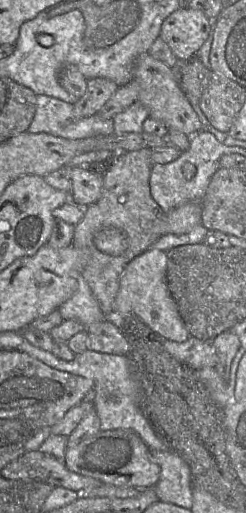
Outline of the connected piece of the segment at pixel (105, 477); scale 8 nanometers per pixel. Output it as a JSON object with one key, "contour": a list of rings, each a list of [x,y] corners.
{"contour":[[[123,429],[100,430],[76,446],[67,447],[64,464],[72,472],[119,487],[151,488],[160,477],[160,467],[151,457],[147,445],[137,434]]]}

